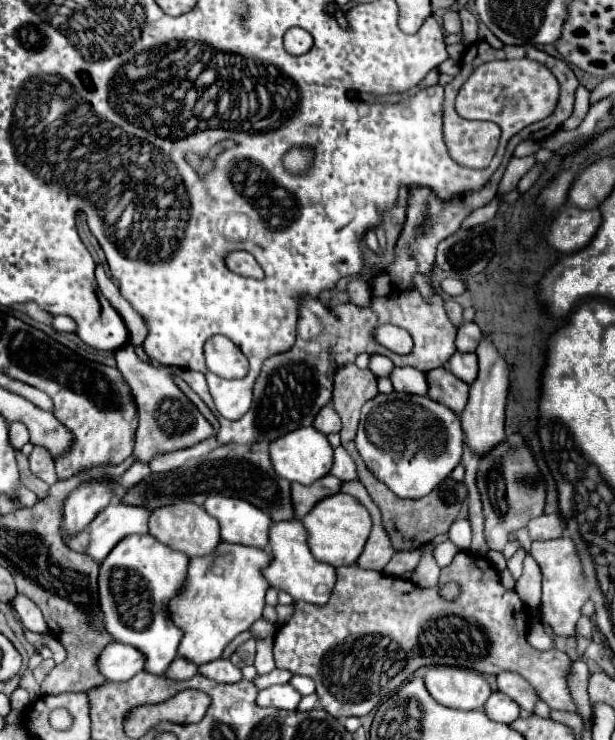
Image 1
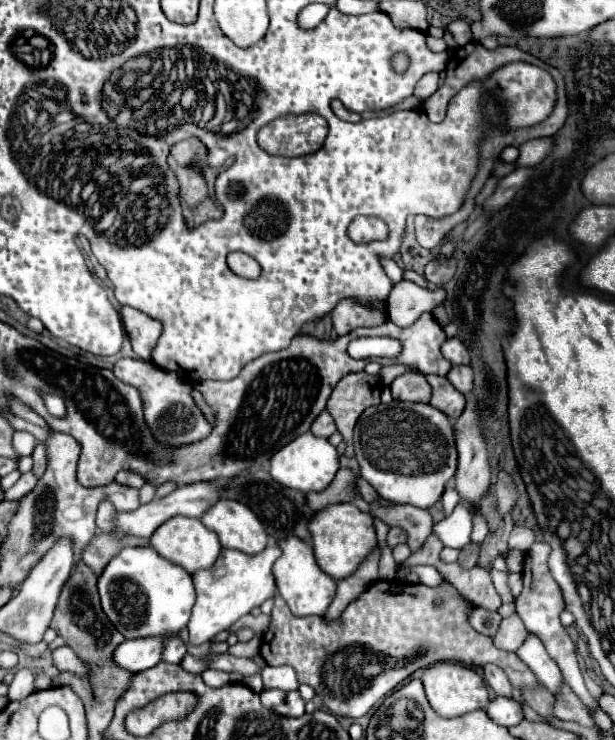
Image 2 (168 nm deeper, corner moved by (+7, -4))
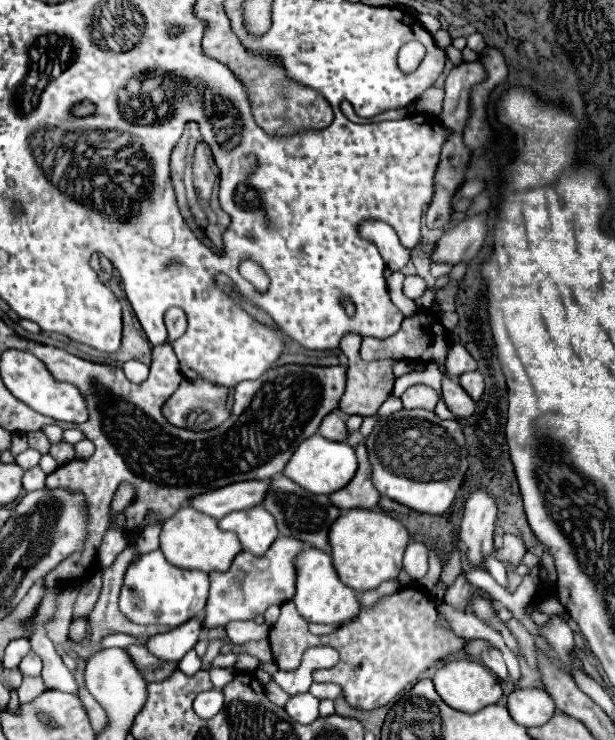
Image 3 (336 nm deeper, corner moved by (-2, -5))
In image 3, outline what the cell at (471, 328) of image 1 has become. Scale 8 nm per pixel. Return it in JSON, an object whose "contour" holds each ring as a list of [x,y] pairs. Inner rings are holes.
{"contour":[[[453,344],[445,358],[445,370],[449,378],[459,378],[465,372],[477,370],[477,362],[471,358],[471,354],[461,344]]]}

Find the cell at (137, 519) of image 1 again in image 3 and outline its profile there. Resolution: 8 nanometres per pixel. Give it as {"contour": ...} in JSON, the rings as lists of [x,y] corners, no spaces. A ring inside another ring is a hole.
{"contour":[[[247,480],[247,482],[235,482],[229,486],[223,486],[219,490],[193,496],[189,504],[213,518],[223,518],[225,514],[233,510],[247,510],[253,506],[259,506],[261,500],[265,500],[269,490],[267,480]]]}

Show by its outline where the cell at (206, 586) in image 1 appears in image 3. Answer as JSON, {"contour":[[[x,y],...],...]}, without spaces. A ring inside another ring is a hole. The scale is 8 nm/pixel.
{"contour":[[[279,536],[273,546],[265,552],[265,556],[253,556],[249,552],[241,552],[235,556],[231,568],[227,572],[213,572],[211,592],[205,608],[205,630],[213,626],[225,626],[231,620],[253,620],[263,614],[273,604],[285,604],[295,596],[295,558],[303,550],[301,540],[293,540],[289,536]]]}

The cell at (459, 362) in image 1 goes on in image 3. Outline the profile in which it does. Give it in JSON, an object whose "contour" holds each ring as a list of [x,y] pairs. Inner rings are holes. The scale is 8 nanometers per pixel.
{"contour":[[[467,372],[459,378],[461,386],[465,388],[465,392],[473,398],[473,400],[479,400],[483,396],[483,390],[485,390],[485,382],[483,382],[483,376],[481,372]]]}

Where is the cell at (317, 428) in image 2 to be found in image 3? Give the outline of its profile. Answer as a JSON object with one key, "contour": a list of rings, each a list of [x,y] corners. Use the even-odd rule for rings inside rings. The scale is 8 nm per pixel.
{"contour":[[[331,412],[329,416],[325,416],[325,420],[319,426],[319,434],[327,440],[335,440],[335,442],[347,442],[347,426],[345,426],[345,418],[339,412]]]}

